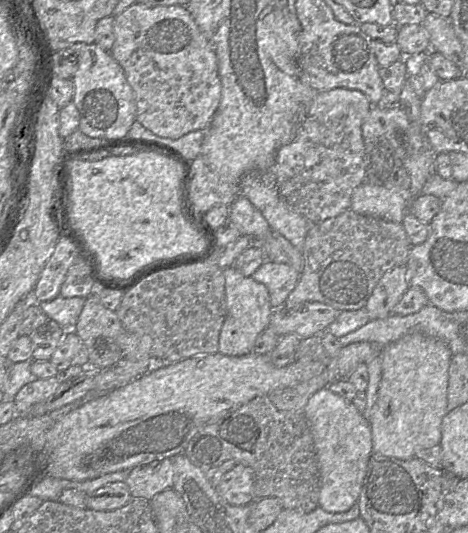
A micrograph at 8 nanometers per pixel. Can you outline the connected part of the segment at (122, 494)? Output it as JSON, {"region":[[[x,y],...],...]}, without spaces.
{"region":[[[125,482],[111,483],[92,494],[87,494],[86,509],[95,511],[115,511],[132,501],[132,495]]]}

